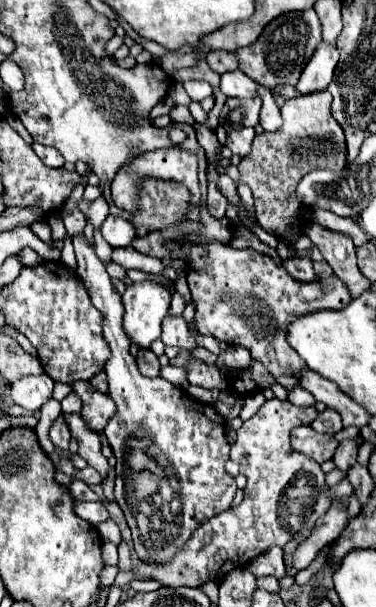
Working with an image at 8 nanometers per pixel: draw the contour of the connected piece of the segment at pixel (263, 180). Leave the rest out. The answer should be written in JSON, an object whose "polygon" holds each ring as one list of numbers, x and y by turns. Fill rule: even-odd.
{"polygon":[[311,92,285,100,281,108,283,126,277,132,263,132,255,136,253,150,239,162,239,184,247,184,255,198,257,222,269,234,275,234,283,242,291,242,301,234,303,220,309,210,301,202,289,202,289,192,311,170,341,170,347,164,347,142,343,128,331,116,331,94]]}

